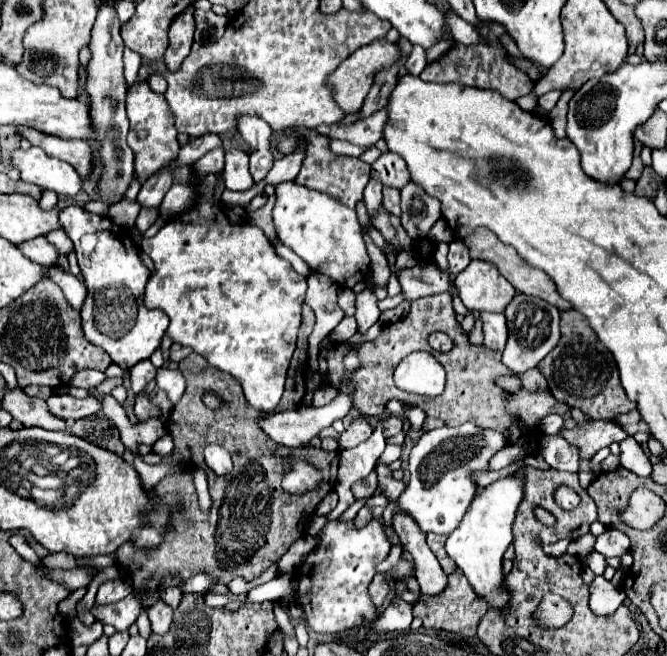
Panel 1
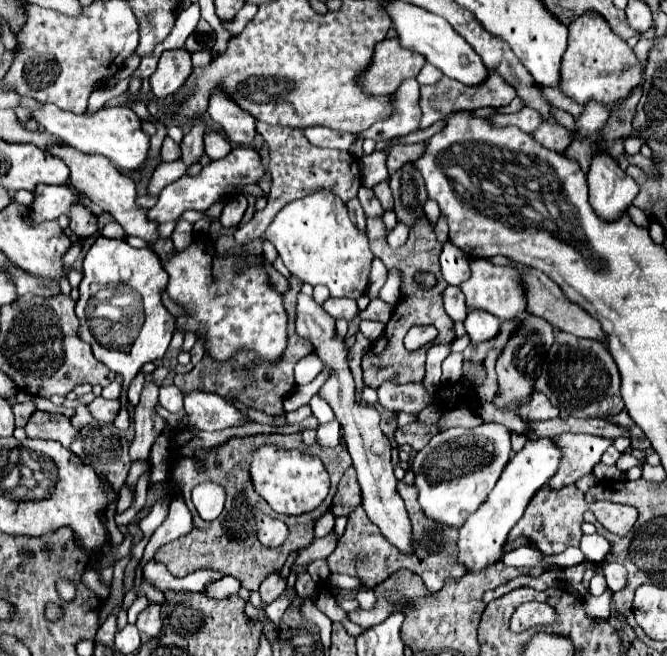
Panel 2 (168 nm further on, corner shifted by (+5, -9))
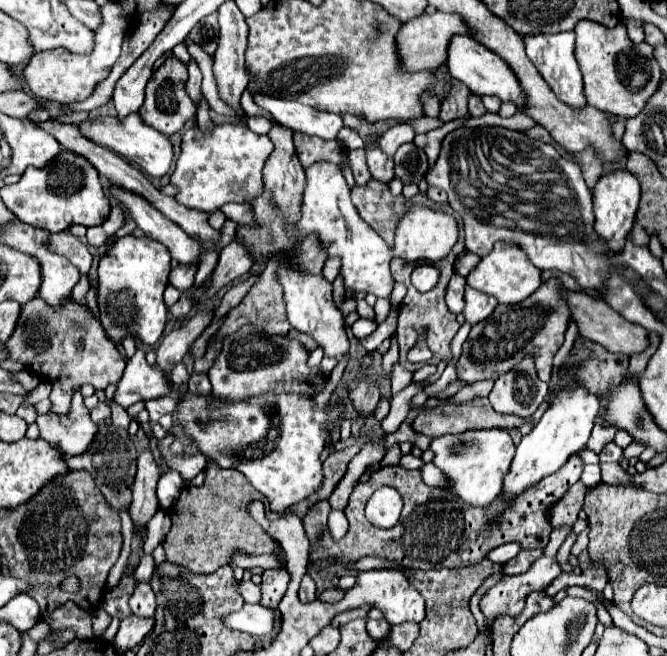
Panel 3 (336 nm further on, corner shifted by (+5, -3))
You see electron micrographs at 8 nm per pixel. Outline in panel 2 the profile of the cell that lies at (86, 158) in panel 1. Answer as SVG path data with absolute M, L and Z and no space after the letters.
M49 145L47 153L59 157L61 161L65 161L65 165L71 171L71 187L81 193L83 197L91 199L95 205L99 205L103 211L111 213L111 217L125 229L127 235L137 235L141 239L145 239L149 245L153 241L159 239L157 235L157 225L153 225L151 221L145 221L145 209L135 205L135 183L121 175L107 157L101 155L85 155L77 149L69 149L67 145Z

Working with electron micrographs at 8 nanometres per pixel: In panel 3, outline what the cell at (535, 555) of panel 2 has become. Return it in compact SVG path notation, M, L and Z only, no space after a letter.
M503 543L503 545L495 547L493 551L489 551L489 553L487 553L487 559L493 561L493 563L503 565L503 563L507 563L509 559L517 557L517 553L519 553L519 545L517 545L517 543Z

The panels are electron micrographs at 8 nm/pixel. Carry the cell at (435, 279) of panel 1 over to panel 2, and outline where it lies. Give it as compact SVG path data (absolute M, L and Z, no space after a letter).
M447 287L443 291L443 303L445 311L453 321L463 321L467 317L467 307L465 307L465 295L461 293L459 287Z

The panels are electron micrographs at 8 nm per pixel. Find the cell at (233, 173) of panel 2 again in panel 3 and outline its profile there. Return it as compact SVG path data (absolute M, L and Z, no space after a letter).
M245 123L215 125L211 135L205 135L199 127L191 127L183 135L181 155L171 175L171 183L179 189L175 199L181 205L207 213L217 211L225 203L245 203L245 197L253 199L263 191L261 171L271 151L271 139L253 133Z

